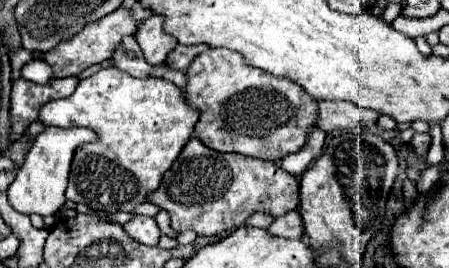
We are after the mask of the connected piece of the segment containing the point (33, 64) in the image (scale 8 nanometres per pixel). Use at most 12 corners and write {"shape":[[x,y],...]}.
{"shape":[[42,60],[22,66],[22,78],[36,84],[52,78],[50,66]]}

